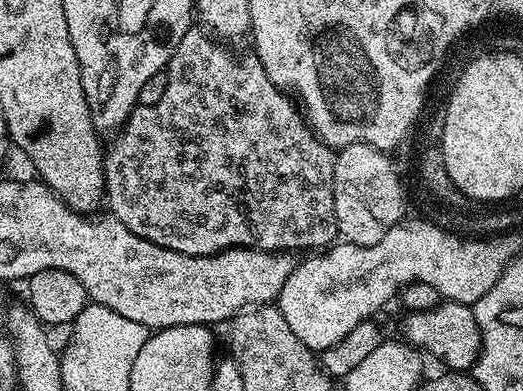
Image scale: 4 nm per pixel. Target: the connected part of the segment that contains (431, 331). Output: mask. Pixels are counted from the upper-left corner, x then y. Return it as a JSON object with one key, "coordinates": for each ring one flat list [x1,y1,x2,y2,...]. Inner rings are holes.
{"coordinates":[[442,301,430,311,411,311,402,323,401,338,411,347,439,359,443,368,454,373,466,373,474,366,482,350,482,334,476,325,474,309,468,303,451,303],[430,354,430,355,429,355]]}

